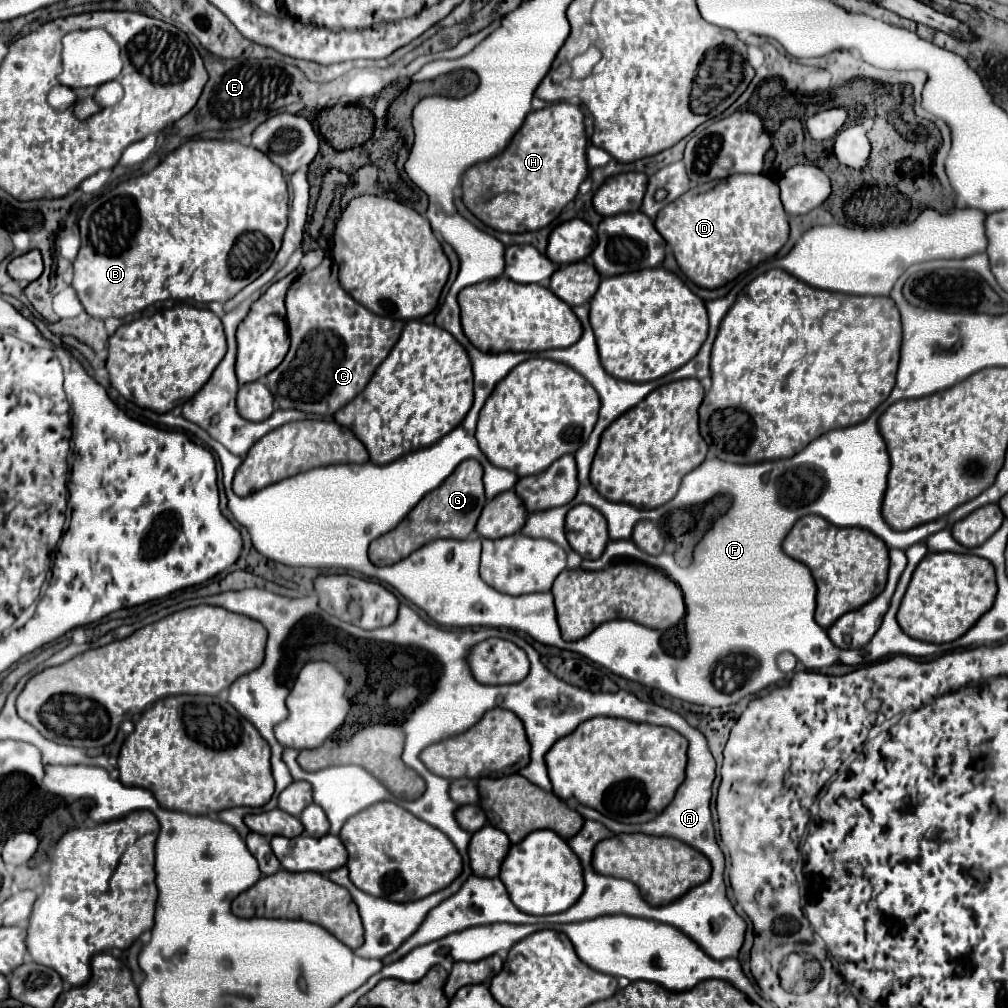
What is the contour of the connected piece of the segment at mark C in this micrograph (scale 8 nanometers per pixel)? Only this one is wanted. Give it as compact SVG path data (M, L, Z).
M324 257L318 267L304 271L290 285L286 293L286 323L290 331L290 351L284 361L266 375L268 389L278 407L318 415L334 415L362 393L376 367L396 345L404 327L400 319L378 317L354 301L340 287L336 263L330 257Z

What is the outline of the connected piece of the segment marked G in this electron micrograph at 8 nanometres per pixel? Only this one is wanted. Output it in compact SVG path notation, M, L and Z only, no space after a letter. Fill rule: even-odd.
M466 459L454 469L454 473L438 489L430 491L396 529L370 543L370 551L368 551L370 561L374 565L392 565L434 539L444 539L444 537L466 539L474 531L478 513L482 511L484 503L486 497L482 485L482 465L474 459Z

